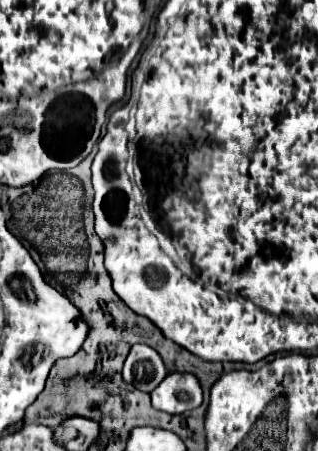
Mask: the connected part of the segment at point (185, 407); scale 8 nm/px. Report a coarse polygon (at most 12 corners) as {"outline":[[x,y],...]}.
{"outline":[[169,373],[151,393],[153,407],[185,413],[203,403],[195,375]]}

